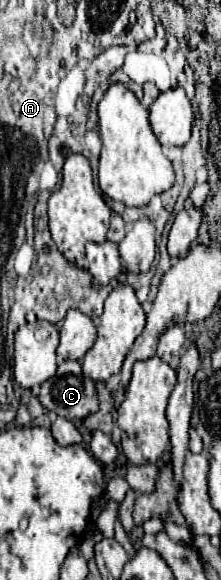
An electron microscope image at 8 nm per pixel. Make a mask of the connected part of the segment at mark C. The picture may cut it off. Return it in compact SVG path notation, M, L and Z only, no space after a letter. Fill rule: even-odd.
M65 359L57 367L57 375L41 385L39 401L47 411L65 419L85 419L99 411L99 395L95 381L83 377L79 361Z

